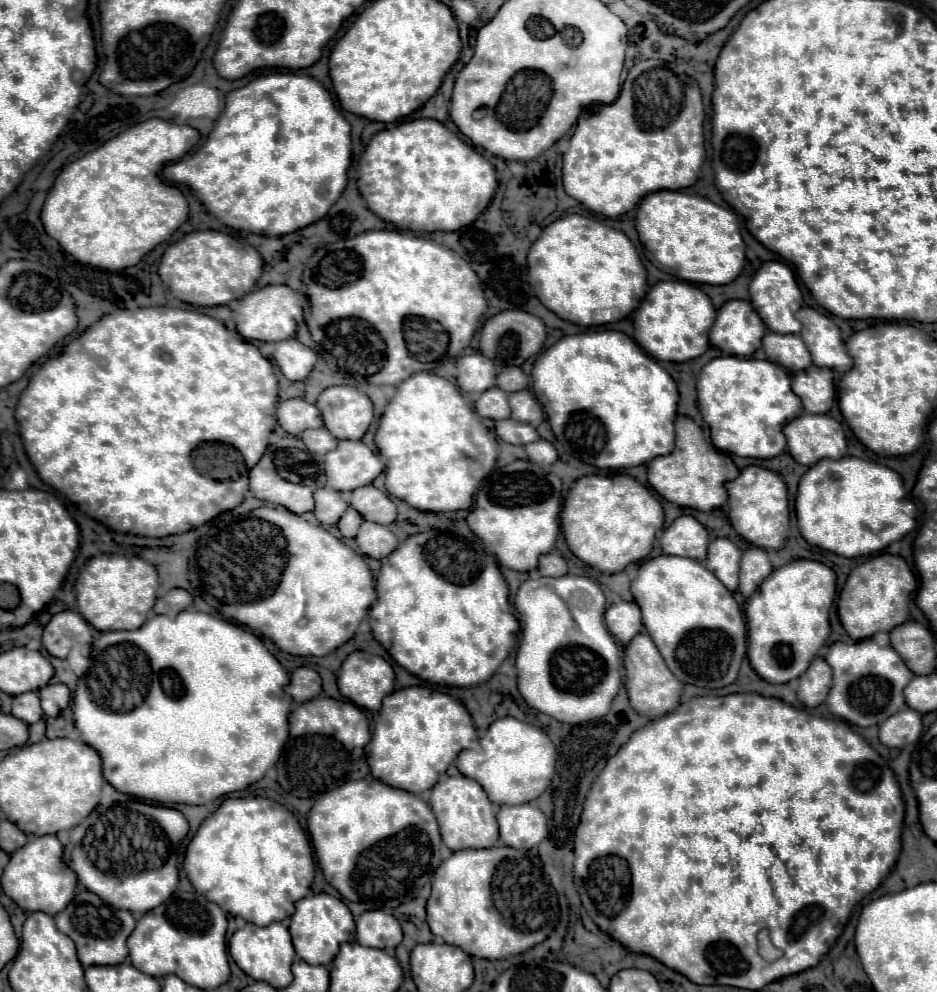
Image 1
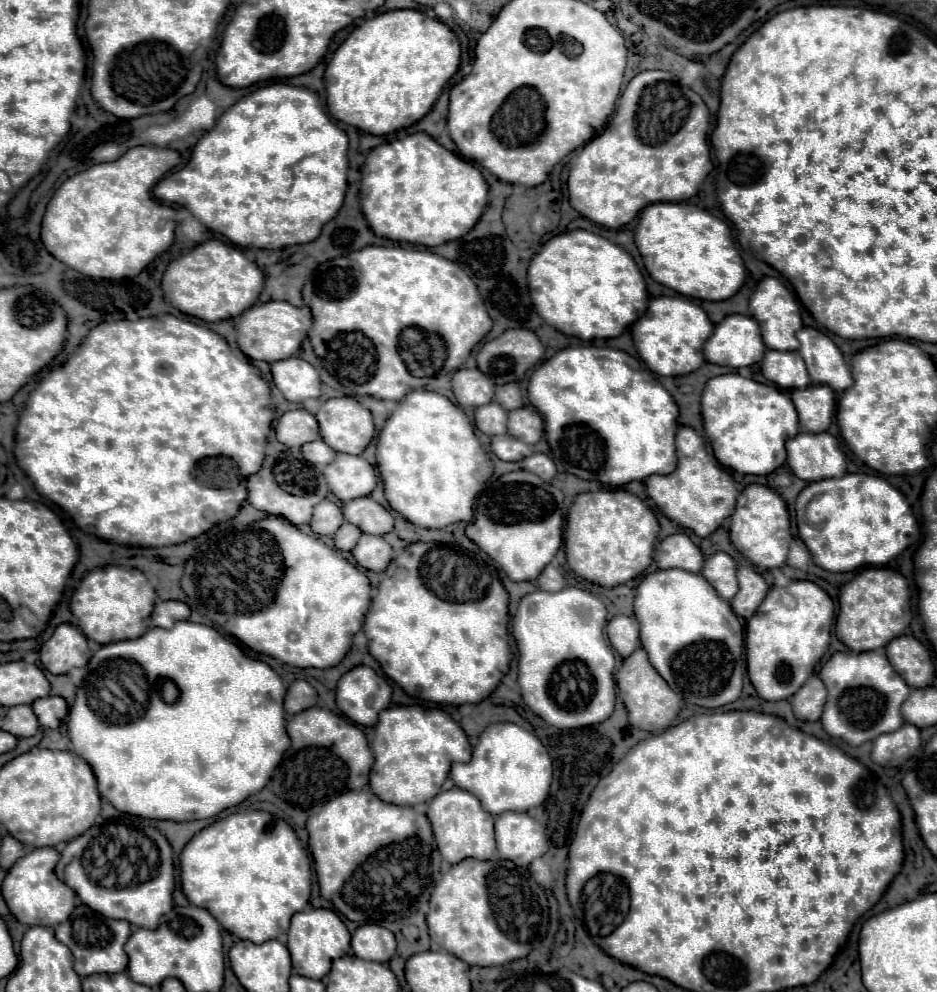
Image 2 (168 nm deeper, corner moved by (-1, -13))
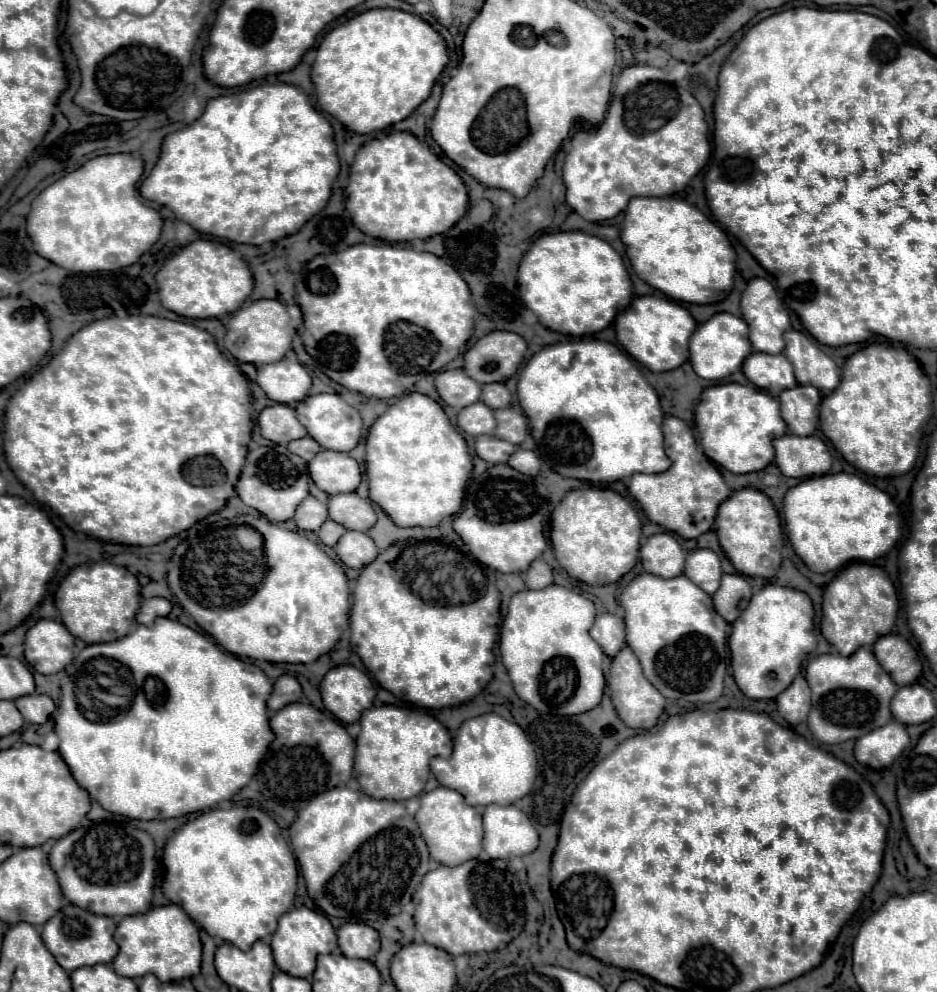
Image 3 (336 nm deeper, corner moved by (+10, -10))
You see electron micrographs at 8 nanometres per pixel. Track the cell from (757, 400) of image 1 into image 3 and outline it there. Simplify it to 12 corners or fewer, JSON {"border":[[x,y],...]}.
{"border":[[740,383],[706,387],[704,453],[732,473],[764,469],[786,433],[780,401]]}

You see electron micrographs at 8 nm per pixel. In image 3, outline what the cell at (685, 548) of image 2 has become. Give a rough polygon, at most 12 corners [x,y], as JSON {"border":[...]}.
{"border":[[656,533],[640,547],[648,573],[682,575],[686,551],[670,533]]}

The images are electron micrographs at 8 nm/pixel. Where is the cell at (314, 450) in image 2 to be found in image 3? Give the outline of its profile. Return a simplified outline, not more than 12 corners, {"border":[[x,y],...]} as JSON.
{"border":[[312,437],[290,441],[288,447],[294,455],[314,459],[322,451]]}

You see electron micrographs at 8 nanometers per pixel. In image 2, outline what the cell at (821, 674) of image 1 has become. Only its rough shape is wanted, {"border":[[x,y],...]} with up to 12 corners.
{"border":[[811,676],[789,698],[803,722],[817,722],[825,706],[825,684]]}

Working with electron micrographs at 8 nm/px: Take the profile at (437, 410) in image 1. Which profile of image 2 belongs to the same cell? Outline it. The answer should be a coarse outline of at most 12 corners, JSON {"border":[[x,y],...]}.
{"border":[[409,392],[377,440],[389,506],[471,522],[493,472],[449,398]]}

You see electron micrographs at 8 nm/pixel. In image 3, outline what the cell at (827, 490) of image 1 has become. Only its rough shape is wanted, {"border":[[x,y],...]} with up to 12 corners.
{"border":[[854,473],[788,489],[796,555],[816,573],[900,539],[890,495]]}

